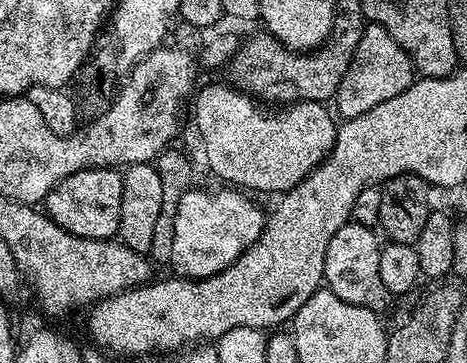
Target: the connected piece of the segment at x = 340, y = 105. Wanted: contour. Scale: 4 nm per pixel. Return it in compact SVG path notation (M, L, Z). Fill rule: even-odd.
M366 22L363 37L359 37L359 45L355 45L355 57L351 57L351 65L347 65L347 73L343 73L343 81L339 81L339 89L335 96L335 111L342 120L360 117L375 109L382 101L391 97L399 97L403 89L407 89L415 81L415 72L411 57L387 33L382 23Z

